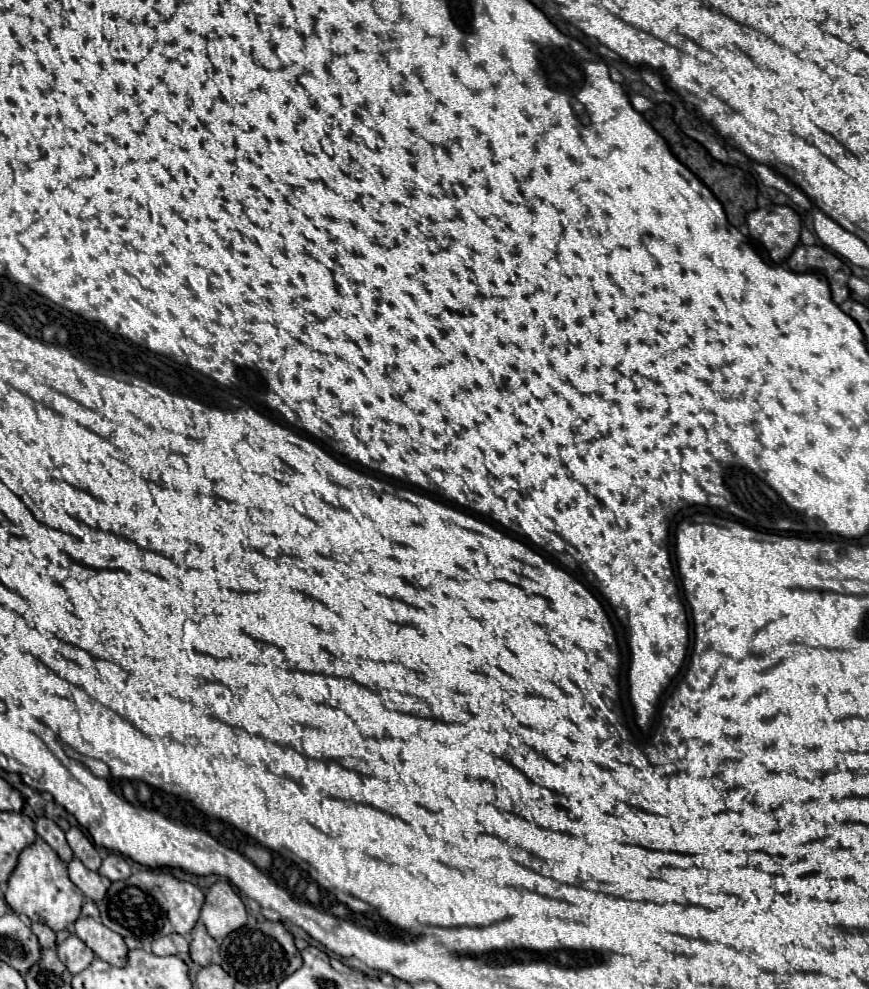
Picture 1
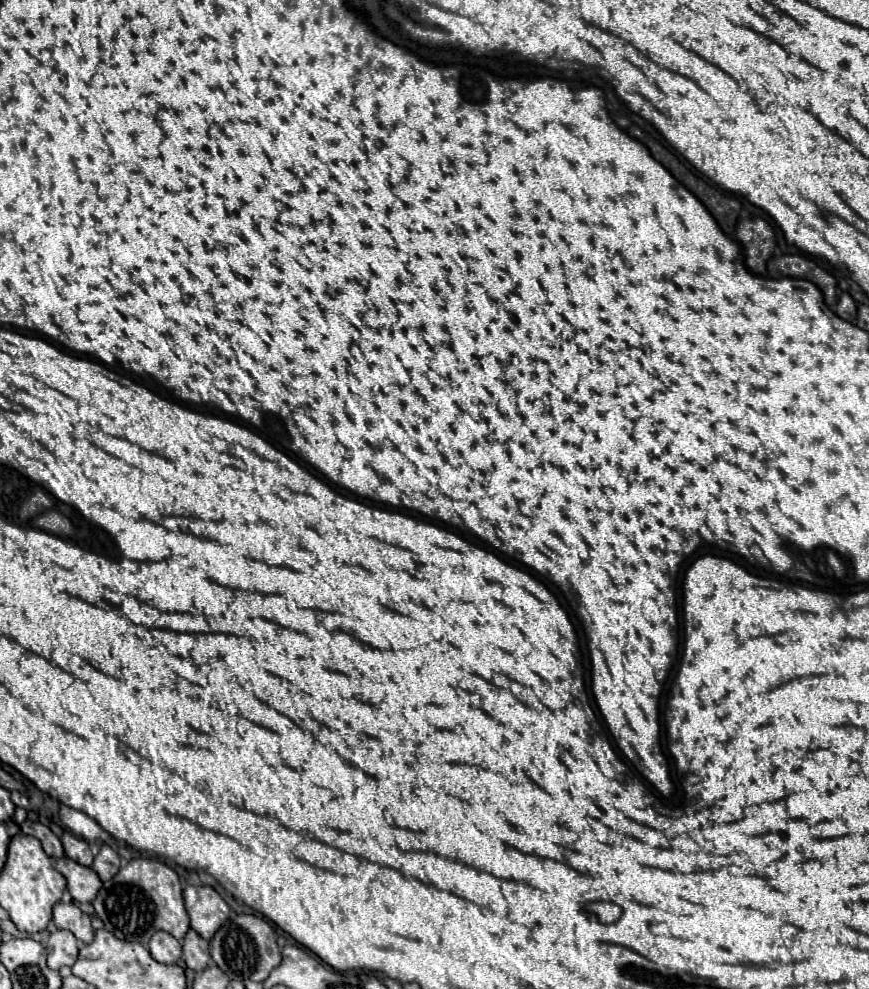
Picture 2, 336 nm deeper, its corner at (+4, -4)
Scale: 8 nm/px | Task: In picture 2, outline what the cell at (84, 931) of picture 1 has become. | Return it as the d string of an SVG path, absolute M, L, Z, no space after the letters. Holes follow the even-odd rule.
M57 903L53 907L53 923L57 929L71 931L79 941L91 943L95 937L95 931L91 927L91 917L85 915L77 905L73 903Z

